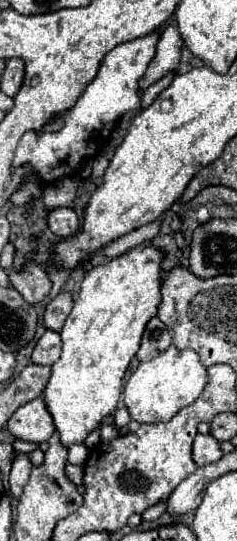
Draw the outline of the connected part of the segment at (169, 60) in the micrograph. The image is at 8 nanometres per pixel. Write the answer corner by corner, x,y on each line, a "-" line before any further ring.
167,26
161,32
159,44
157,44
157,54
155,54
153,62
149,64
147,72
139,80
139,88
147,90
151,84
161,80
167,72
175,70
179,66
179,58
181,58
181,36
179,36
179,30
177,30
177,26

